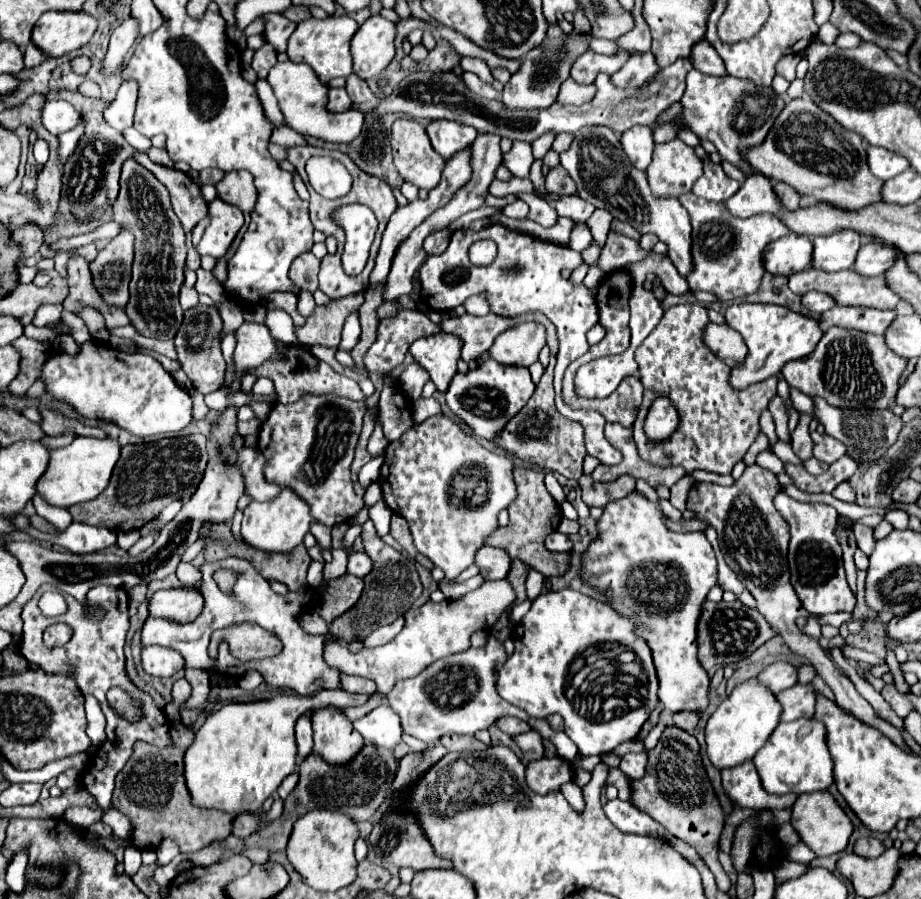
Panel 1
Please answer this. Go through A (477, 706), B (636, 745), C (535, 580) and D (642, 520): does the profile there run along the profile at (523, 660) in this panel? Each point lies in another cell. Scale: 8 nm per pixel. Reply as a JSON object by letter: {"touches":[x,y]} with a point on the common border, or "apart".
{"A":{"touches":[508,701]},"B":{"touches":[623,742]},"C":{"touches":[538,595]},"D":{"touches":[639,635]}}

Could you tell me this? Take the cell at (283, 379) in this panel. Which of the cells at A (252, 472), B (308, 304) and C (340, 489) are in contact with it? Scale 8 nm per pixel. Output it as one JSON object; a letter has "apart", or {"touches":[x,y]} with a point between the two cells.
{"A":"apart","B":"apart","C":{"touches":[321,392]}}

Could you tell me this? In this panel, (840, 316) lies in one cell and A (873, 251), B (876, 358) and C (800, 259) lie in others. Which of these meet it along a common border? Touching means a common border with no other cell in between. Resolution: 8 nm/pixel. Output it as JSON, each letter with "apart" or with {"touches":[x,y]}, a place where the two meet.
{"A":"apart","B":{"touches":[857,330]},"C":"apart"}

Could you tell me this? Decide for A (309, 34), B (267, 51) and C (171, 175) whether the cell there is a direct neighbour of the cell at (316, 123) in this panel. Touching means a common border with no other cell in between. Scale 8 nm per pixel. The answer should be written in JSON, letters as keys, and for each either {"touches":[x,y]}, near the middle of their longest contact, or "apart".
{"A":{"touches":[312,69]},"B":{"touches":[270,69]},"C":"apart"}

